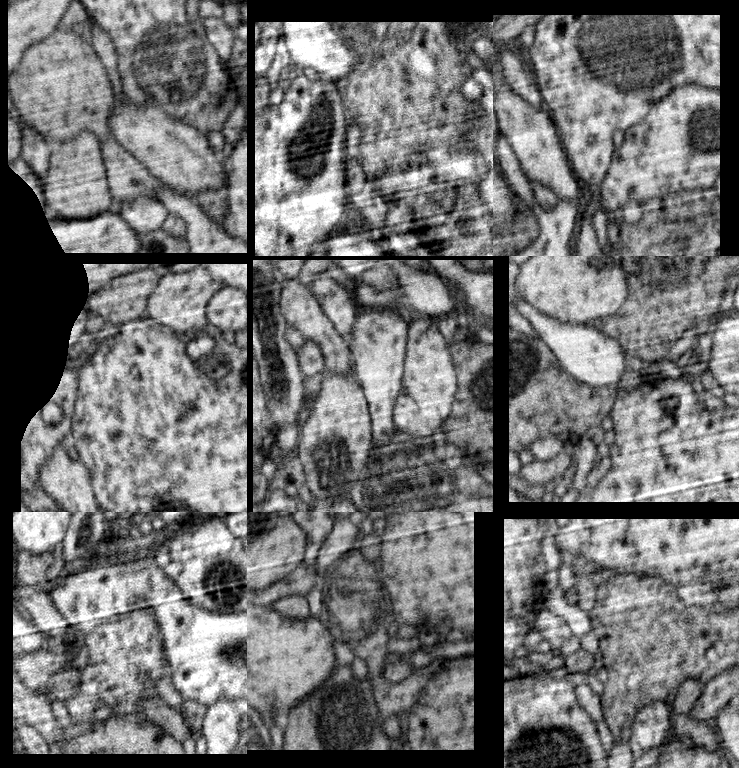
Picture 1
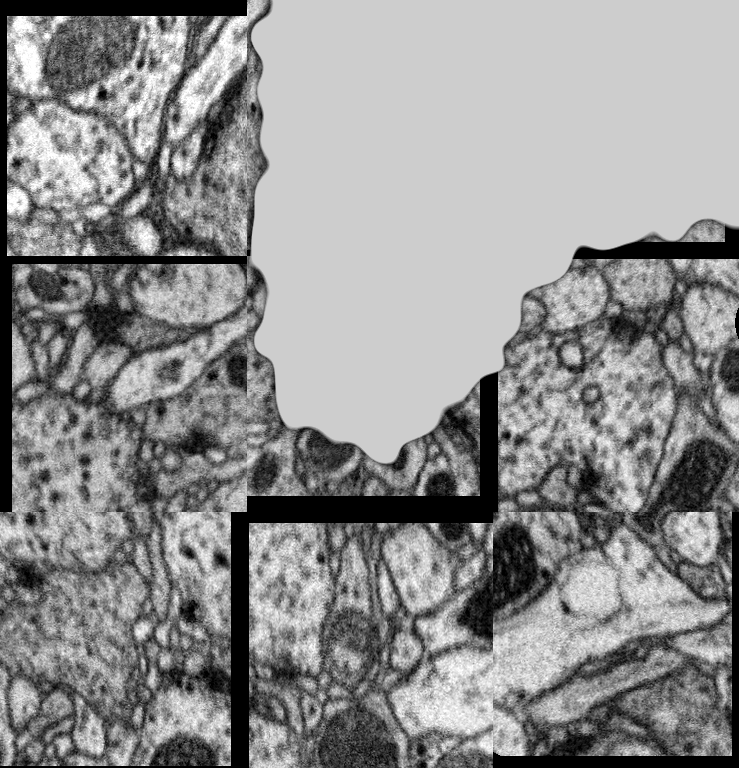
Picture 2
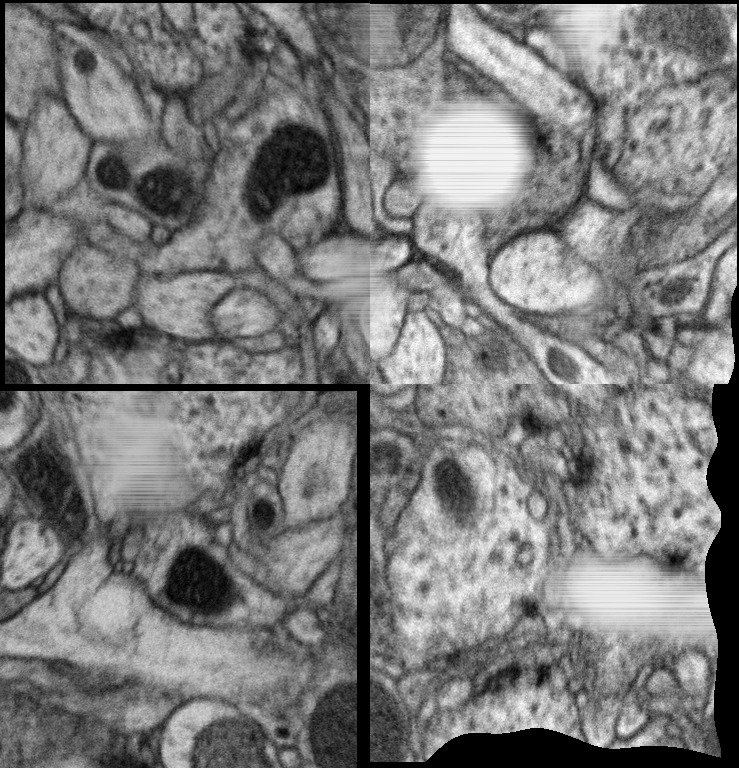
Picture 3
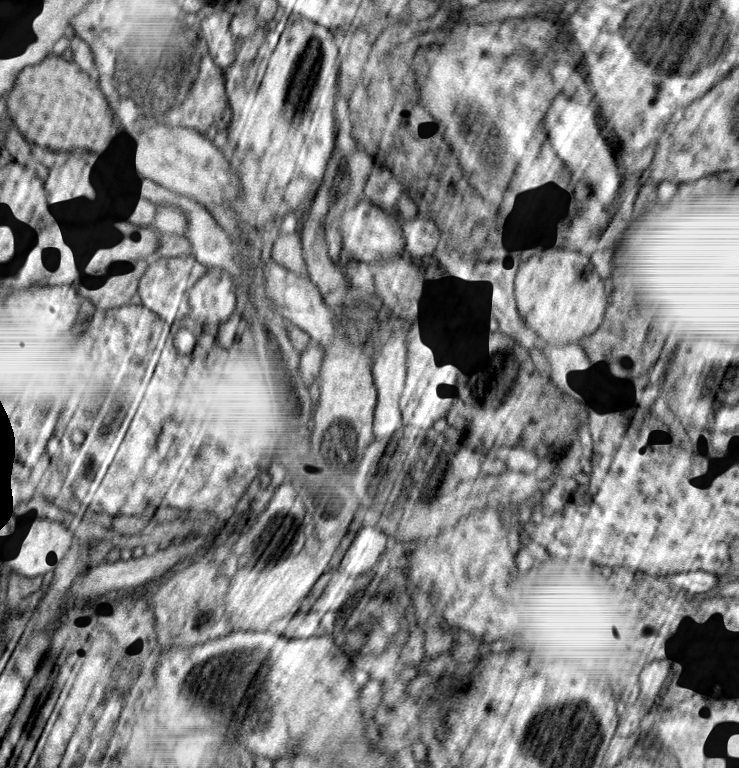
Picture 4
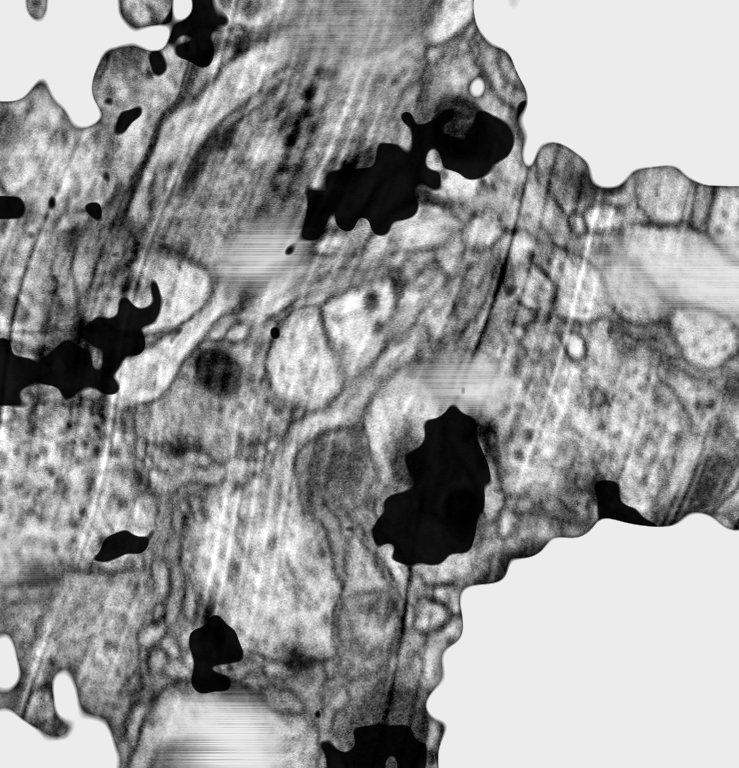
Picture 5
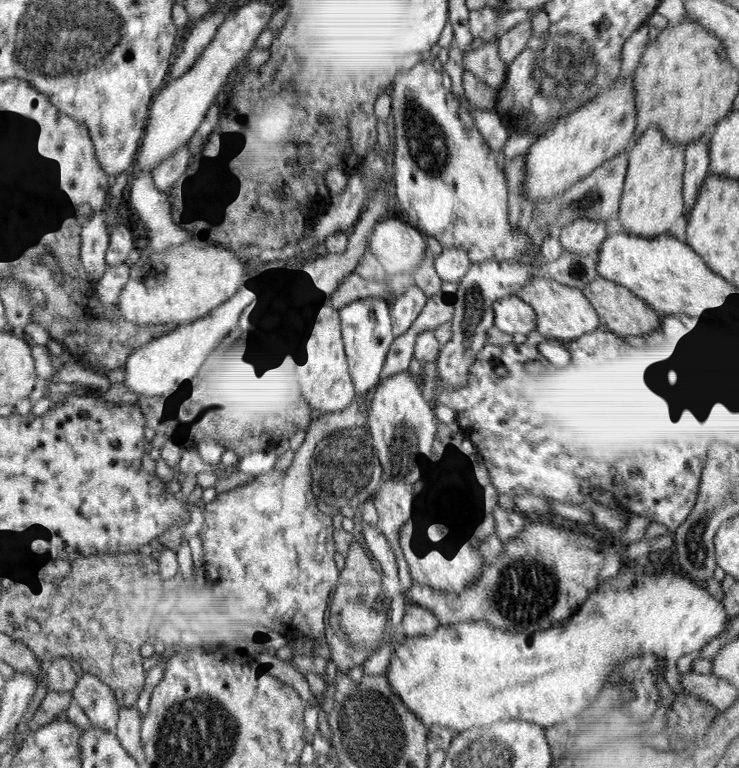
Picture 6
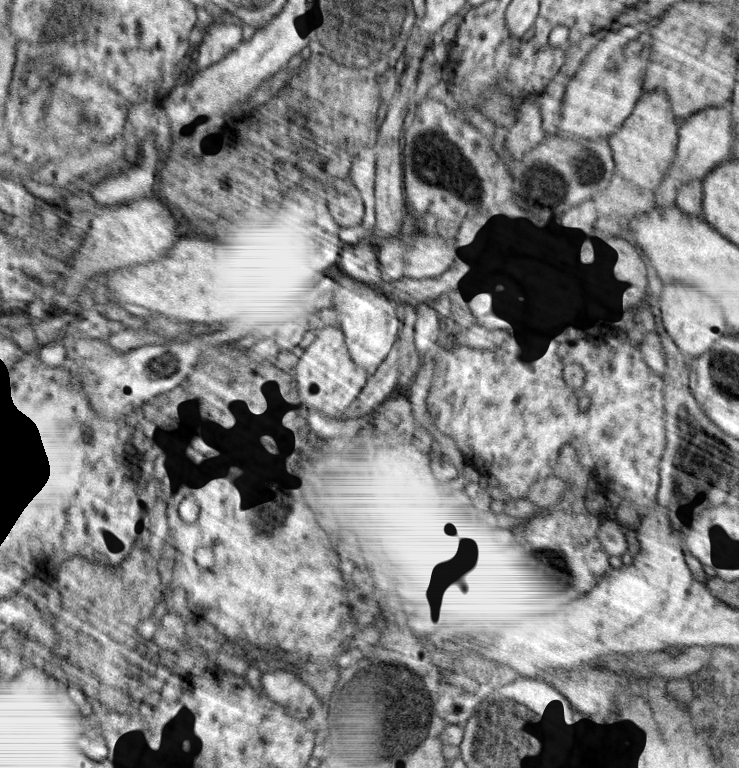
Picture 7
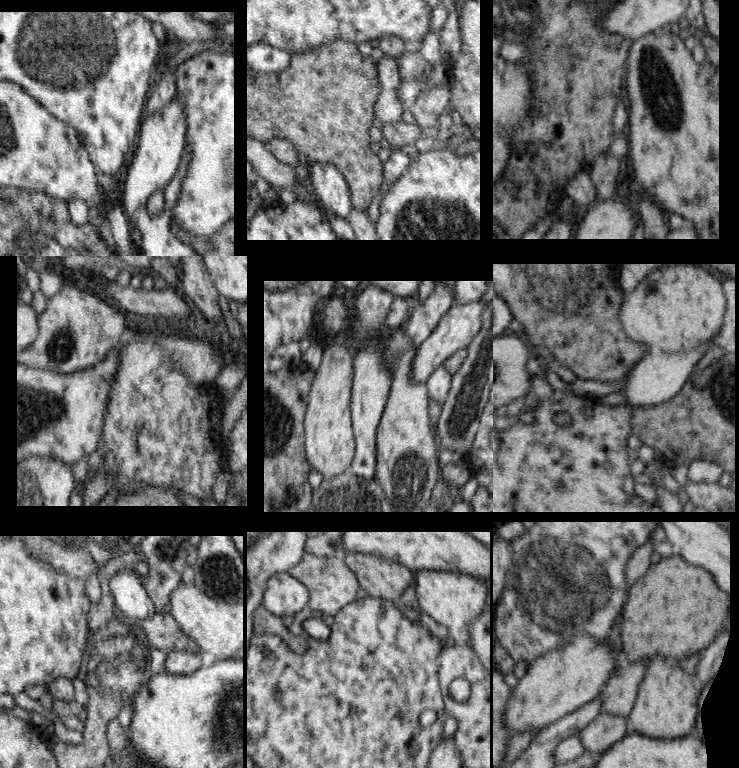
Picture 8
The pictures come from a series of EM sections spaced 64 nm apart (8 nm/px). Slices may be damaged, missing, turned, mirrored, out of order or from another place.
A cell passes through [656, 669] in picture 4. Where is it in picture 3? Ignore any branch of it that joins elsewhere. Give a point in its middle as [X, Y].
[631, 718]

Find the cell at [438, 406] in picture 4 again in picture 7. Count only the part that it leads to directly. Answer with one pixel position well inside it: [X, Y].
[331, 382]

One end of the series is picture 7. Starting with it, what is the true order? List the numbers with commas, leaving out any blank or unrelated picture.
7, 3, 2, 5, 6, 1, 8, 4

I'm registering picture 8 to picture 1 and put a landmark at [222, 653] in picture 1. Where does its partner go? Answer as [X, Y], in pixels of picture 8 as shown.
[58, 406]

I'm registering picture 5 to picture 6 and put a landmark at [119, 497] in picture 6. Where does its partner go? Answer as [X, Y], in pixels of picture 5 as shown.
[117, 507]

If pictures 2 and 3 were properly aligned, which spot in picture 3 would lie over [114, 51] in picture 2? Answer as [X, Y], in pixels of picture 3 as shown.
[656, 31]

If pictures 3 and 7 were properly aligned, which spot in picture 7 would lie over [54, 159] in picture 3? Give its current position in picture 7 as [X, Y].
[645, 156]

